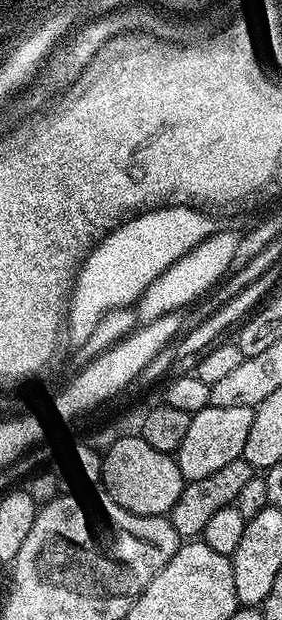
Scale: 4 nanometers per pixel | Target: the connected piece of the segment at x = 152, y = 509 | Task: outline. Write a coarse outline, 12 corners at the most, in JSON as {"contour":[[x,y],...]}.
{"contour":[[141,435],[108,449],[109,496],[161,517],[185,485],[181,466]]}

